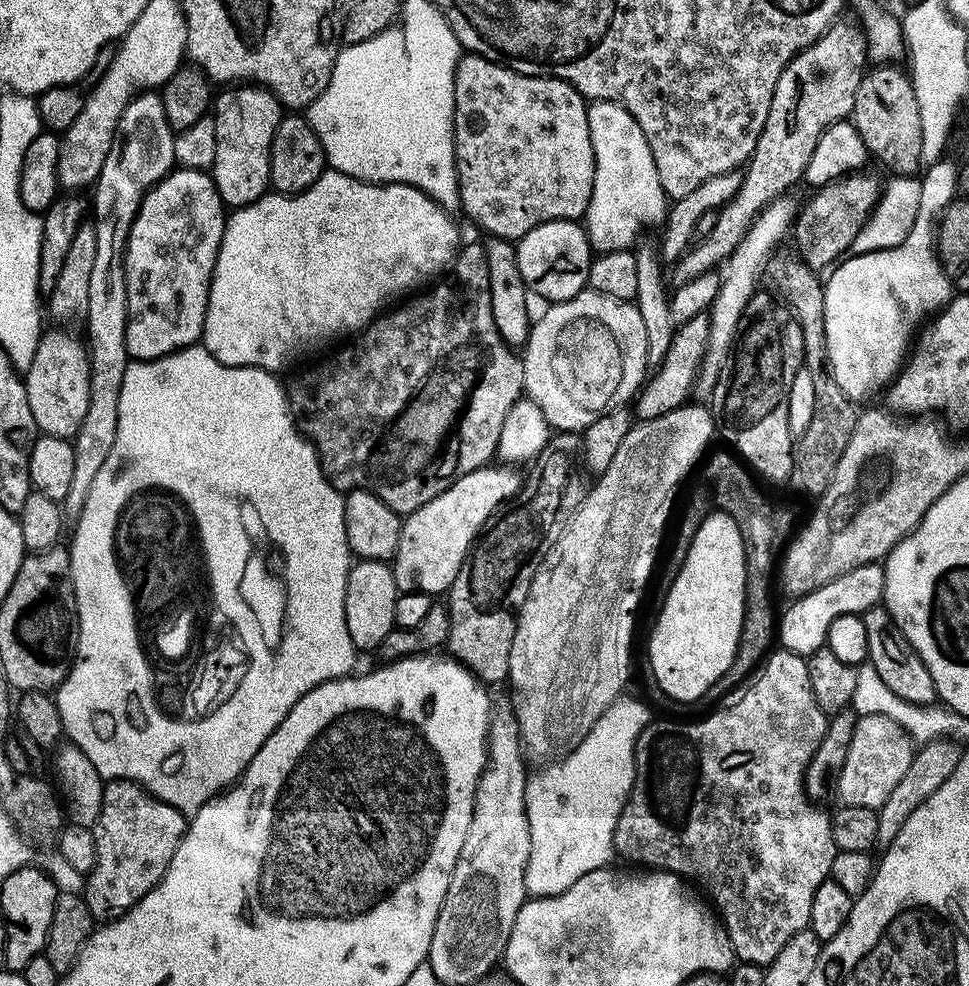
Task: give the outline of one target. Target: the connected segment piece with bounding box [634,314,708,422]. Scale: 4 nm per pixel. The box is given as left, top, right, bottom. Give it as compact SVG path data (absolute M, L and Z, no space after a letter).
M698 315L689 321L681 323L673 334L664 357L660 360L660 366L655 367L654 373L647 379L644 387L635 397L634 416L637 421L653 420L667 412L673 412L681 407L689 399L696 382L696 373L700 370L700 364L704 361L704 352L708 349L708 318L707 315Z

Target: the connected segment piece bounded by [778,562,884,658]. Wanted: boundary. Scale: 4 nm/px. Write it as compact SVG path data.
M883 563L863 564L830 582L815 588L807 595L793 599L788 609L778 616L778 644L783 651L793 652L805 658L814 655L828 643L830 625L842 614L863 614L875 608L884 598Z

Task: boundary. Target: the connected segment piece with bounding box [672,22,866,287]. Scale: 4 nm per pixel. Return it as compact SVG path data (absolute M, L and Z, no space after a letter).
M837 22L809 48L803 48L788 63L786 70L782 70L782 78L778 78L778 86L774 88L766 126L762 126L758 146L743 171L742 186L736 197L717 211L710 234L703 237L696 248L691 247L675 266L672 272L675 287L701 278L713 271L710 269L716 264L718 266L727 261L748 233L758 213L775 196L788 190L796 179L799 181L803 177L814 154L814 146L818 146L818 138L822 138L832 124L851 117L862 69L865 67L863 64L866 64L863 31L856 29L855 32L850 25Z

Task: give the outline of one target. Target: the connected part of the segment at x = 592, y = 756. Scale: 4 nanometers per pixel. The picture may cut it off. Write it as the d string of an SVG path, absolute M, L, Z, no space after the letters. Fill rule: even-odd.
M618 698L611 706L600 715L598 720L594 722L594 726L581 738L579 744L575 745L567 753L569 754L565 760L560 760L557 764L548 764L545 768L540 768L536 773L527 777L524 786L524 813L528 819L528 833L530 834L530 854L526 862L526 870L524 871L524 890L529 897L539 898L542 896L557 896L562 894L562 890L566 890L570 886L574 886L574 882L578 882L578 878L582 878L582 874L586 874L590 870L598 870L605 867L609 863L608 859L614 856L614 834L618 826L618 818L624 812L624 804L632 795L632 784L636 780L636 742L640 739L644 729L650 723L650 715L648 716L648 708L640 700L624 700Z

